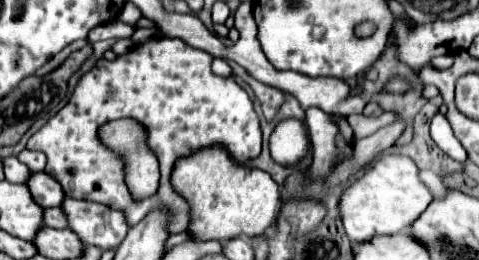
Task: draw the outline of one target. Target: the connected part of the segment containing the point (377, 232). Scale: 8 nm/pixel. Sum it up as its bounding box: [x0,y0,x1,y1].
[341,154,433,244]

